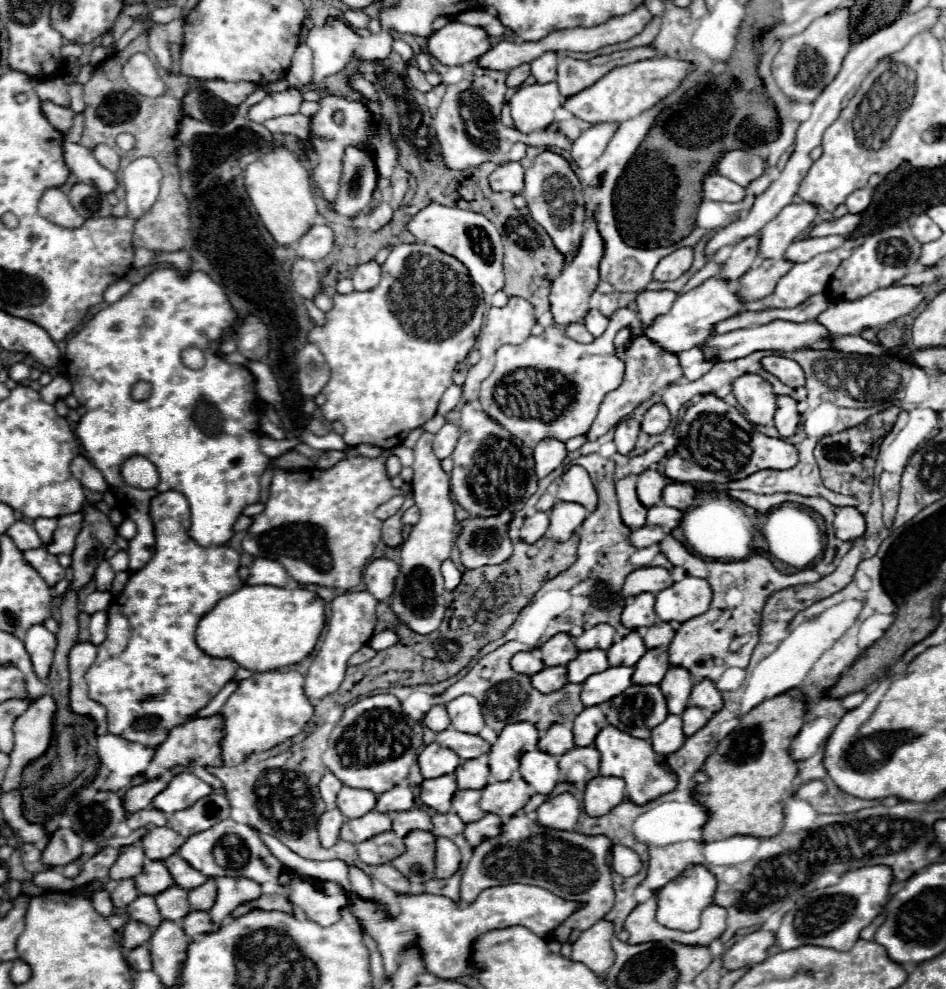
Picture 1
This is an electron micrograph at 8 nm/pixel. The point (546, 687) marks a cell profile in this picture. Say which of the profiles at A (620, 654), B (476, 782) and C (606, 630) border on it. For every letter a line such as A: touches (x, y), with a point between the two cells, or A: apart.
A: apart
B: apart
C: apart

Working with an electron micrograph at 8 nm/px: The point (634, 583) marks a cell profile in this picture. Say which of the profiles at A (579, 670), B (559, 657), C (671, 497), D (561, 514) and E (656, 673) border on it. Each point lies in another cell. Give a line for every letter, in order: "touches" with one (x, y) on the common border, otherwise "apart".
A: apart
B: apart
C: apart
D: apart
E: apart

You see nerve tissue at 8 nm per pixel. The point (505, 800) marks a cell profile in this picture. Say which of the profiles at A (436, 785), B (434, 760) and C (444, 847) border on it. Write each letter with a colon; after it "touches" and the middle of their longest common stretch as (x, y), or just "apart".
A: apart
B: apart
C: apart

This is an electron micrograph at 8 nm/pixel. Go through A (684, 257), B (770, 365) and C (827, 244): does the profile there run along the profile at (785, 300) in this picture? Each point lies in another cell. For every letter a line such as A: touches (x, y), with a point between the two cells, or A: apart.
A: apart
B: apart
C: touches (822, 253)

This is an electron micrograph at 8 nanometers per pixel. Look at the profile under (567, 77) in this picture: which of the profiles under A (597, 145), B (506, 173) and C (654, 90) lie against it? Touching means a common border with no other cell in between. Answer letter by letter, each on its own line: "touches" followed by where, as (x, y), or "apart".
A: apart
B: apart
C: touches (607, 73)

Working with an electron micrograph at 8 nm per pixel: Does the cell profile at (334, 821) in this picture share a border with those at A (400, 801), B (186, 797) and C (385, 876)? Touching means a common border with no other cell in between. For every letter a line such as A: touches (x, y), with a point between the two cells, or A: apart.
A: apart
B: apart
C: apart

